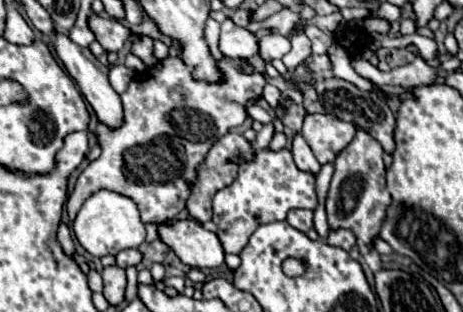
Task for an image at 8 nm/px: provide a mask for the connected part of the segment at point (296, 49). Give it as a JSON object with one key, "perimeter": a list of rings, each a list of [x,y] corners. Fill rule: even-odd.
{"perimeter":[[[305,34],[291,36],[291,50],[281,58],[283,64],[287,66],[289,74],[295,72],[295,68],[307,58],[307,54],[311,54],[311,40]]]}

